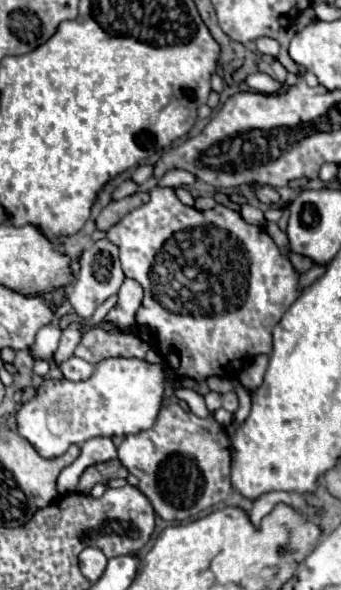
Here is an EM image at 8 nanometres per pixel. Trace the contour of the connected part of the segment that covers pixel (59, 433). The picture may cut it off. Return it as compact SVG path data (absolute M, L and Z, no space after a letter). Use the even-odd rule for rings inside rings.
M105 359L95 365L95 373L83 383L67 379L45 381L37 389L37 395L29 403L23 403L17 413L17 431L45 459L59 457L69 445L81 445L91 437L139 433L149 429L157 419L165 387L163 377L165 367L161 363L151 367L141 359Z

